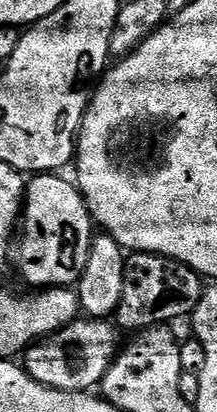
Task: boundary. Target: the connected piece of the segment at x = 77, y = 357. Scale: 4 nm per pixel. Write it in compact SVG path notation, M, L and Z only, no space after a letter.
M82 317L60 329L55 335L39 339L24 352L24 366L27 373L45 387L60 391L93 392L101 384L116 358L119 343L114 336L115 328L113 326L110 328L110 325L106 321Z

